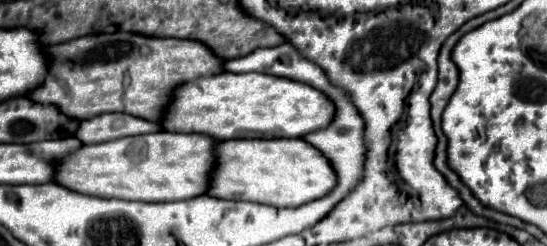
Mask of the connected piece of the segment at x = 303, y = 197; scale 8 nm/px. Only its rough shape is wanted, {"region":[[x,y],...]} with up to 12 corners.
{"region":[[304,138],[224,140],[208,194],[302,206],[338,184]]}

